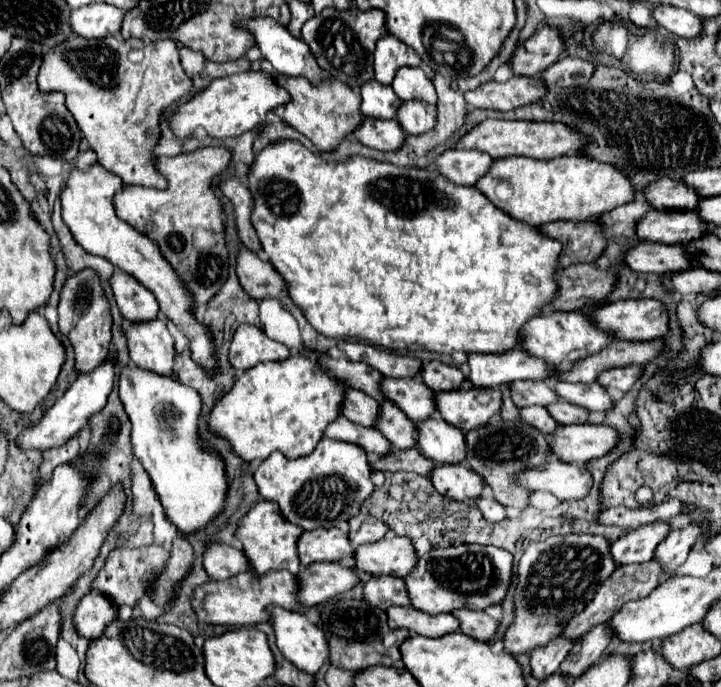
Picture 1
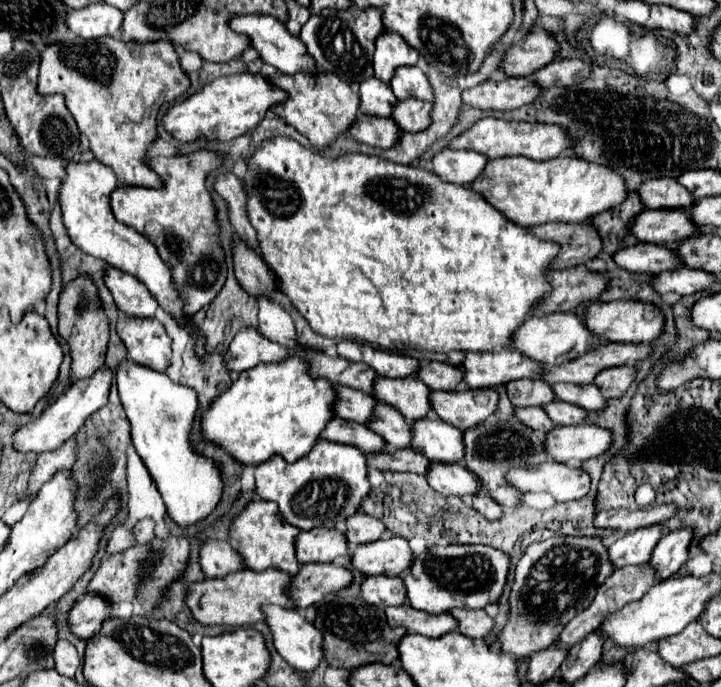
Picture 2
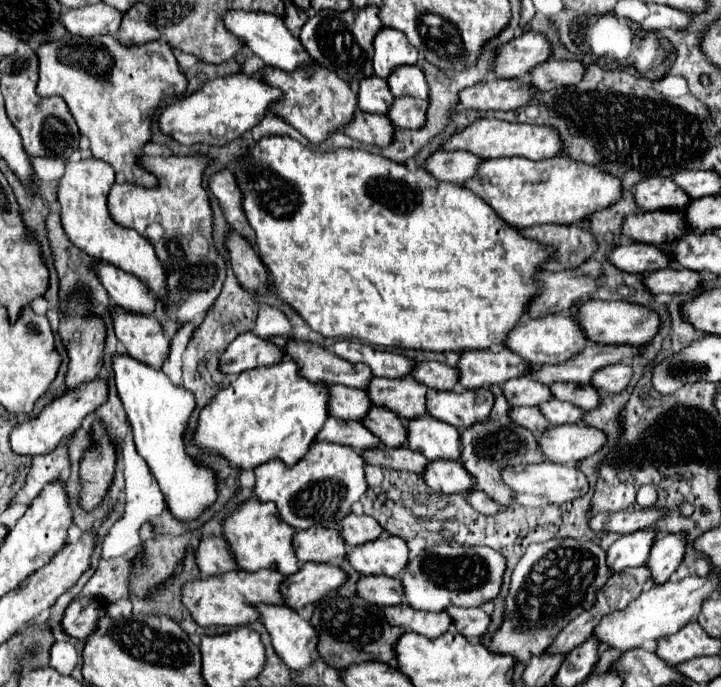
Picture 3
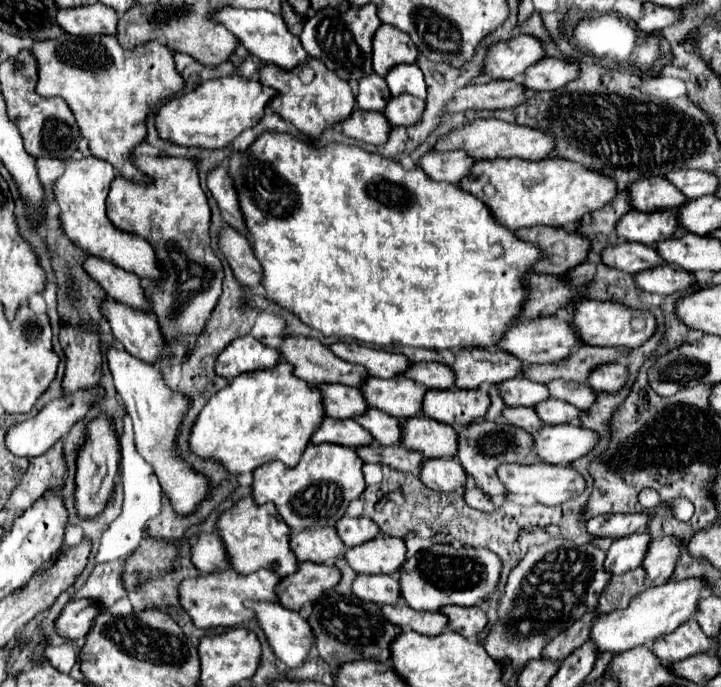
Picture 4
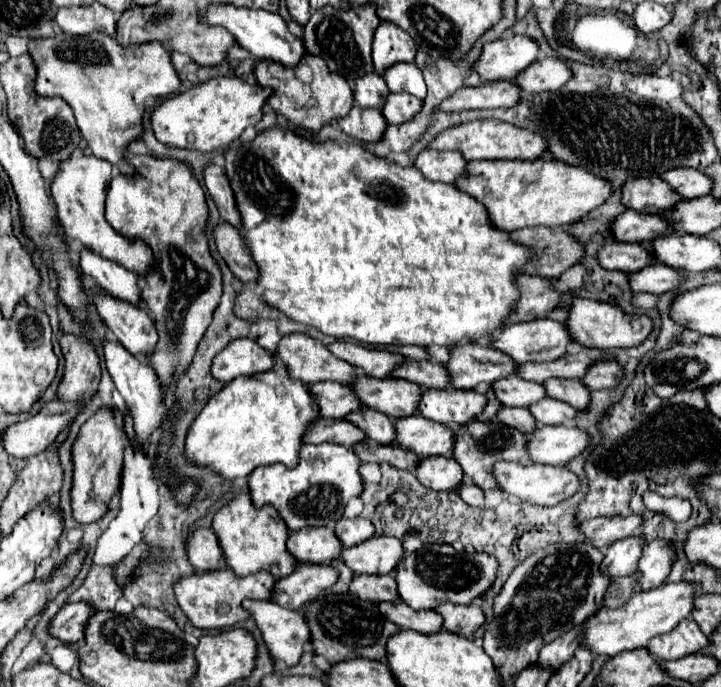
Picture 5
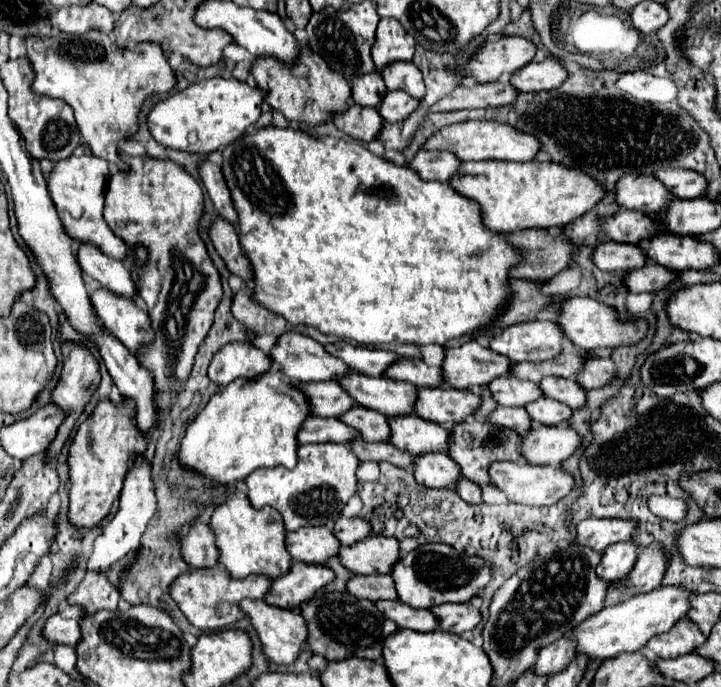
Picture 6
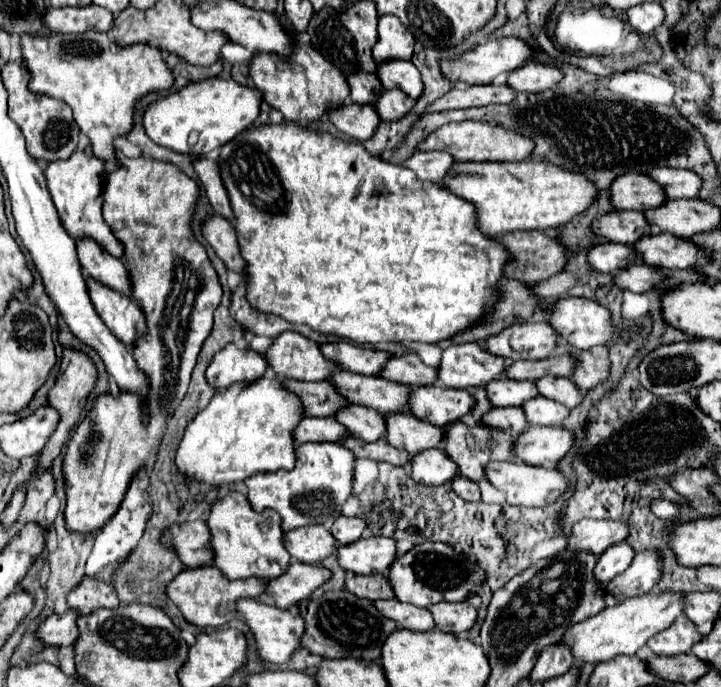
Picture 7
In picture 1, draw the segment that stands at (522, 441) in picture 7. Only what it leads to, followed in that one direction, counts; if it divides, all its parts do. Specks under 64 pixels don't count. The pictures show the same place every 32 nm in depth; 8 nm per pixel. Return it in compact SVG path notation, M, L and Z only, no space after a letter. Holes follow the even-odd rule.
M570 424L552 434L552 454L568 464L586 464L602 458L620 444L620 432L604 424Z

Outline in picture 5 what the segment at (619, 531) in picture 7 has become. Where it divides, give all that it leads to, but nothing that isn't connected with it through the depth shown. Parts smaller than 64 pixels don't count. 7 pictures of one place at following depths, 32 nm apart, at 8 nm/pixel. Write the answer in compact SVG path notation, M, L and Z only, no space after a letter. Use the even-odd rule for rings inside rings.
M598 516L582 522L580 530L592 546L602 548L604 544L612 544L628 536L638 536L640 524L644 524L640 516Z

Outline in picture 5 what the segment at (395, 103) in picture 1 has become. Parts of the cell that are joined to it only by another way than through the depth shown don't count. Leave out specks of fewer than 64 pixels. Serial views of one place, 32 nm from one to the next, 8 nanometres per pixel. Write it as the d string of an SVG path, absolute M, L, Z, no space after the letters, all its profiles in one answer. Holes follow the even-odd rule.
M376 72L362 76L356 80L356 92L354 92L354 100L360 108L382 108L386 94L388 94L388 86L384 82L382 76L378 76Z

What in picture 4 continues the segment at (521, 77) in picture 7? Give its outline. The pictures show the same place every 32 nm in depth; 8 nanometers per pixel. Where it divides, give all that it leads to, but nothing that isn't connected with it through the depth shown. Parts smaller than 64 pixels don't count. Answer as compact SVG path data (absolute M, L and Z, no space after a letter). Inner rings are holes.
M544 58L526 70L526 82L524 84L528 90L534 90L534 92L556 90L556 88L562 88L564 84L576 80L576 76L580 76L578 62Z

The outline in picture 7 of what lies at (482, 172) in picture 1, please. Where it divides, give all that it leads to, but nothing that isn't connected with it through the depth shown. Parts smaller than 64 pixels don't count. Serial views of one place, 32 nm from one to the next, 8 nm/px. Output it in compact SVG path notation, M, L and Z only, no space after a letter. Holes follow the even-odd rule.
M416 152L410 160L404 162L404 166L414 170L420 180L430 182L442 182L454 164L456 160L446 152Z

